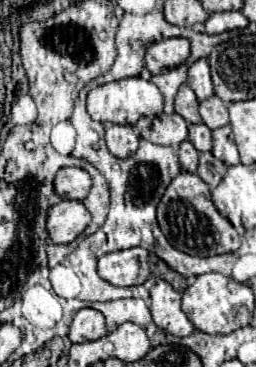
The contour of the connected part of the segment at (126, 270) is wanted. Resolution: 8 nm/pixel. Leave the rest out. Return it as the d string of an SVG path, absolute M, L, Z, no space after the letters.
M128 248L106 254L98 260L98 274L114 286L142 284L150 278L148 250Z

